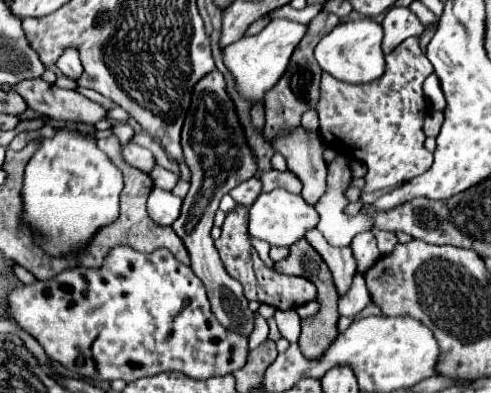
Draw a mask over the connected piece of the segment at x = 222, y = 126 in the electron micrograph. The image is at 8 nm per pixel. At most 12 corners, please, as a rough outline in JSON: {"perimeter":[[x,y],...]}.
{"perimeter":[[217,69],[193,87],[181,147],[193,177],[173,223],[223,327],[255,313],[211,239],[221,197],[257,157]]}

